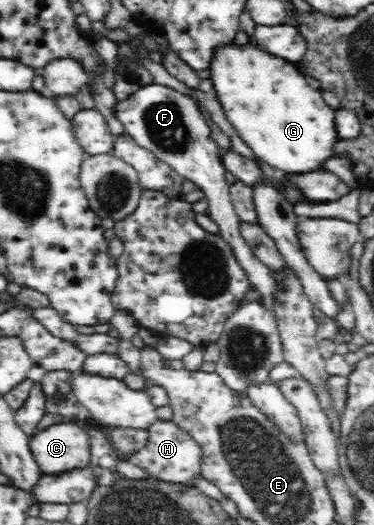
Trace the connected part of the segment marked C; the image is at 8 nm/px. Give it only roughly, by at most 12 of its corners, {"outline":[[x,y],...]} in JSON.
{"outline":[[53,424],[31,436],[42,474],[90,467],[90,432]]}

